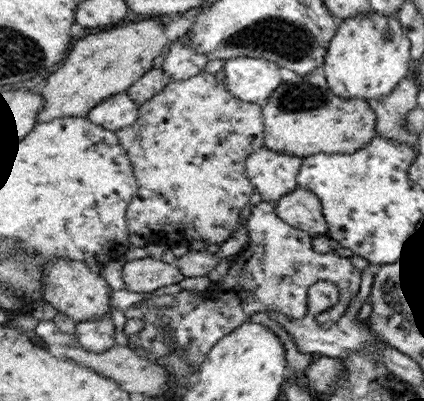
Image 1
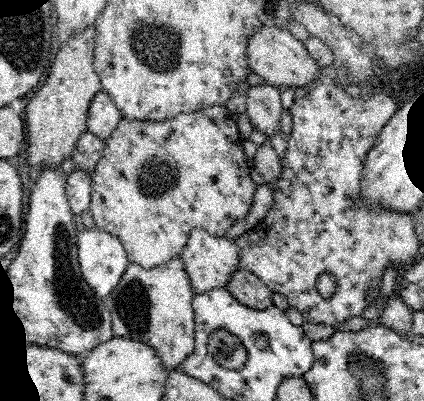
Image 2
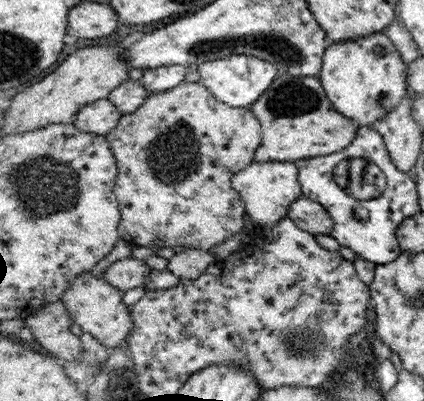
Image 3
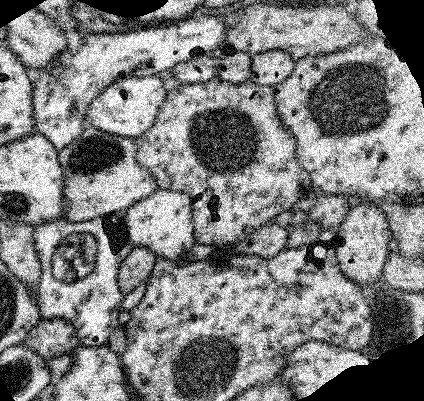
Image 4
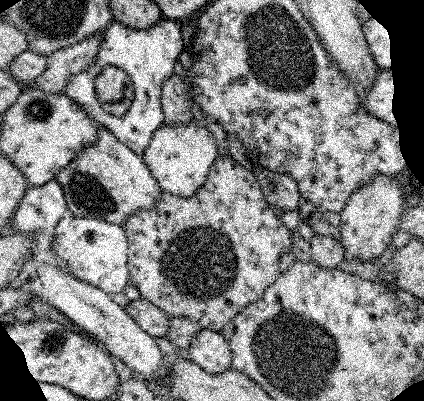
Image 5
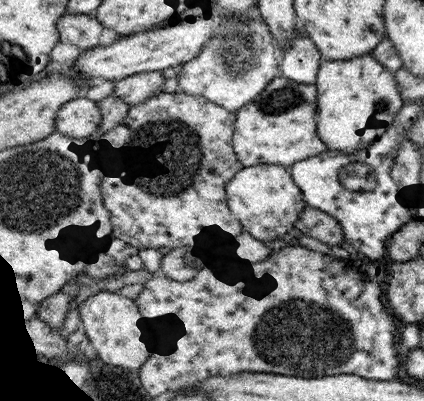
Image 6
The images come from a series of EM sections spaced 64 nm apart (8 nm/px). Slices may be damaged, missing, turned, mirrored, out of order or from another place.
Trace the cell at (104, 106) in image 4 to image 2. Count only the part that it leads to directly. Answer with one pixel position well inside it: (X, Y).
(103, 260)

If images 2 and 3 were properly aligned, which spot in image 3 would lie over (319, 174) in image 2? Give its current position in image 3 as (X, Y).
(213, 312)

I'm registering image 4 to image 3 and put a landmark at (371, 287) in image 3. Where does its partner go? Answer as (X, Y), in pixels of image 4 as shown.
(120, 357)

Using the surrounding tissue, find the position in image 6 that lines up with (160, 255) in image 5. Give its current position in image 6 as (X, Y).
(194, 128)

